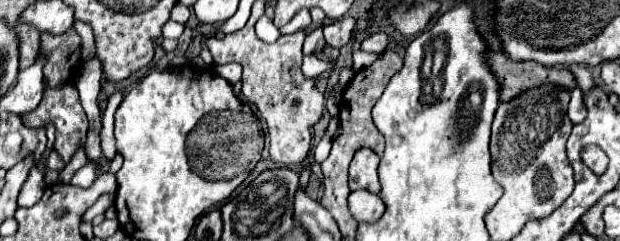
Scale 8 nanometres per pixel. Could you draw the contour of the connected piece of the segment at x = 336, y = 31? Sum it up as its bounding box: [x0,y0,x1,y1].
[321,16,355,48]

